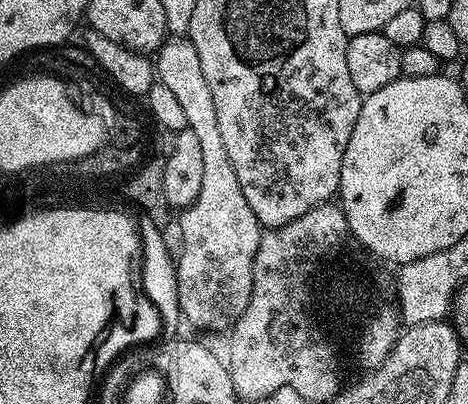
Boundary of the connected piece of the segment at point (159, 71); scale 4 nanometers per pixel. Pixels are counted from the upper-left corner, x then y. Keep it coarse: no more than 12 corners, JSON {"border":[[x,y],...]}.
{"border":[[187,38],[154,53],[202,149],[180,216],[183,323],[231,329],[262,225],[234,175]]}

